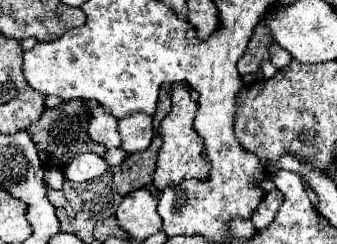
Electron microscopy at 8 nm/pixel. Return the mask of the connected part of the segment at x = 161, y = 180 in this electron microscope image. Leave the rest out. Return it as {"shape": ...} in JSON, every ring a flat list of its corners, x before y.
{"shape":[[173,83,171,111,161,121,161,127,157,131,163,137,163,147,159,151,157,169,153,175,153,185,157,191,161,191,165,185,175,187,183,179,193,179,193,177,195,179,207,179,207,173,209,173,209,163,203,161,203,155,201,155,203,153,203,139,193,129,197,103,191,99,189,93,191,93,191,89,187,83]]}

